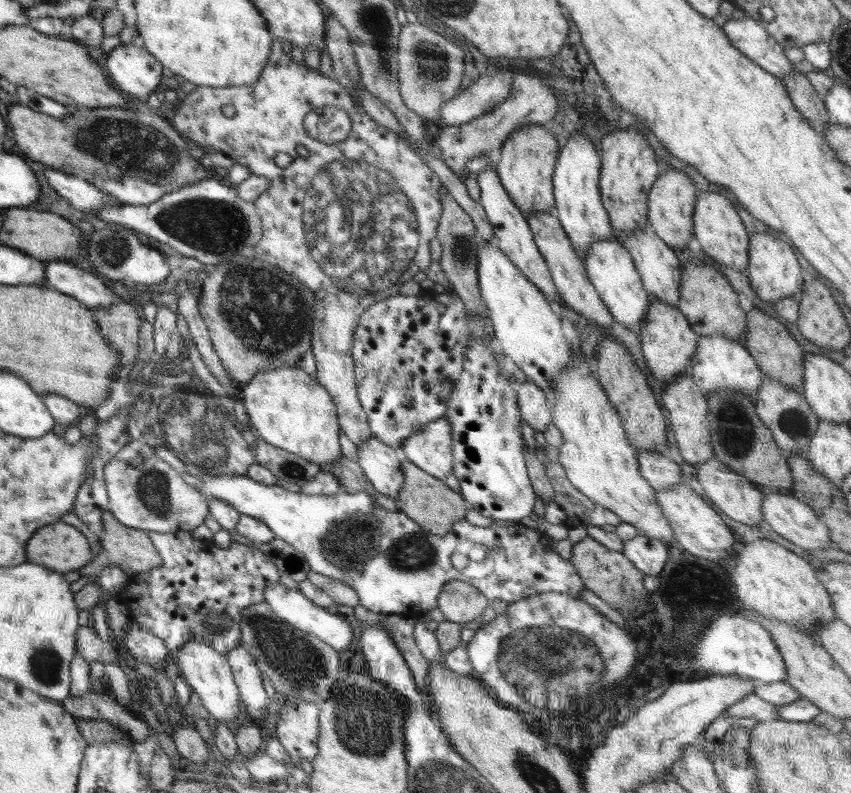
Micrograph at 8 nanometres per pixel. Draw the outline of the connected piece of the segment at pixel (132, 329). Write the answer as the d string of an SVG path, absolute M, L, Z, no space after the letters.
M120 299L112 306L94 308L94 315L100 333L122 356L120 369L134 362L139 354L139 328L144 319L140 307Z

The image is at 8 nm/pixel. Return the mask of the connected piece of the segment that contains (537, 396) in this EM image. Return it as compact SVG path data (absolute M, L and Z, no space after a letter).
M530 380L517 384L516 390L521 417L535 432L544 432L553 422L548 394Z

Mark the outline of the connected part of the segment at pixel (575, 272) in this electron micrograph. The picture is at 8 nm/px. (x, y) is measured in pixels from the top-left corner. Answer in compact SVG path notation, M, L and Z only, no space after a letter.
M553 212L534 213L524 216L563 302L587 320L591 320L594 324L610 328L611 324L613 324L613 316L610 314L608 308L606 308L594 285L590 282L585 263L576 254L575 249L572 248L571 240L560 225L558 218L554 216Z

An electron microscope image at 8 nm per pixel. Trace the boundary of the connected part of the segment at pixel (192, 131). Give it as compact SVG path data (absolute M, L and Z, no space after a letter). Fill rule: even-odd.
M273 36L271 53L265 64L264 71L260 73L260 78L254 84L243 85L240 87L198 87L196 90L188 95L183 94L182 98L169 108L169 115L172 116L172 120L169 120L172 126L178 131L180 137L187 140L190 145L194 145L195 148L204 148L206 154L210 153L222 153L228 156L234 163L242 164L246 168L250 169L252 175L261 176L269 180L269 187L258 198L253 200L254 208L260 216L261 238L258 244L254 247L254 259L265 265L267 263L280 267L282 271L286 271L289 275L294 275L304 286L308 287L311 291L315 292L315 303L313 308L311 330L311 351L316 359L317 368L317 381L330 393L333 398L334 406L337 410L338 422L342 432L348 436L348 438L356 445L362 446L365 442L368 442L373 436L373 432L370 430L367 414L361 407L358 395L357 384L355 381L354 362L350 349L354 342L354 331L358 326L358 321L363 312L372 304L376 302L386 300L391 296L399 295L399 286L401 284L410 282L413 280L413 276L417 272L422 272L428 269L430 266L431 254L429 242L436 236L437 227L439 226L440 218L443 214L442 204L439 201L441 182L439 176L428 168L428 165L420 160L415 150L411 148L406 142L402 141L396 132L388 130L385 126L376 123L368 114L364 111L364 108L360 106L358 102L354 102L351 96L348 95L342 86L338 84L332 76L323 76L318 71L312 71L305 64L299 64L292 60L290 53L283 51L281 47L281 39L277 36ZM232 105L236 114L226 118L222 113L222 106ZM320 107L336 107L340 108L348 115L350 115L350 121L352 121L352 128L350 134L346 136L346 140L338 142L338 144L322 144L320 140L314 140L306 134L302 121L308 113L318 109ZM298 146L304 146L308 152L308 158L301 158L296 152ZM278 153L286 153L293 158L292 162L286 168L281 168L274 163L274 158Z

